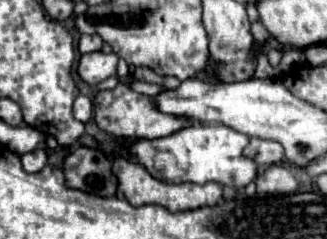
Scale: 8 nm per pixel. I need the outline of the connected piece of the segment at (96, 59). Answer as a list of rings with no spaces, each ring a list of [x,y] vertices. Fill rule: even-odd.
[[[90,52],[80,58],[78,74],[84,82],[88,82],[90,86],[96,86],[98,82],[114,76],[116,66],[118,66],[118,56],[114,52],[110,52],[110,54]]]

